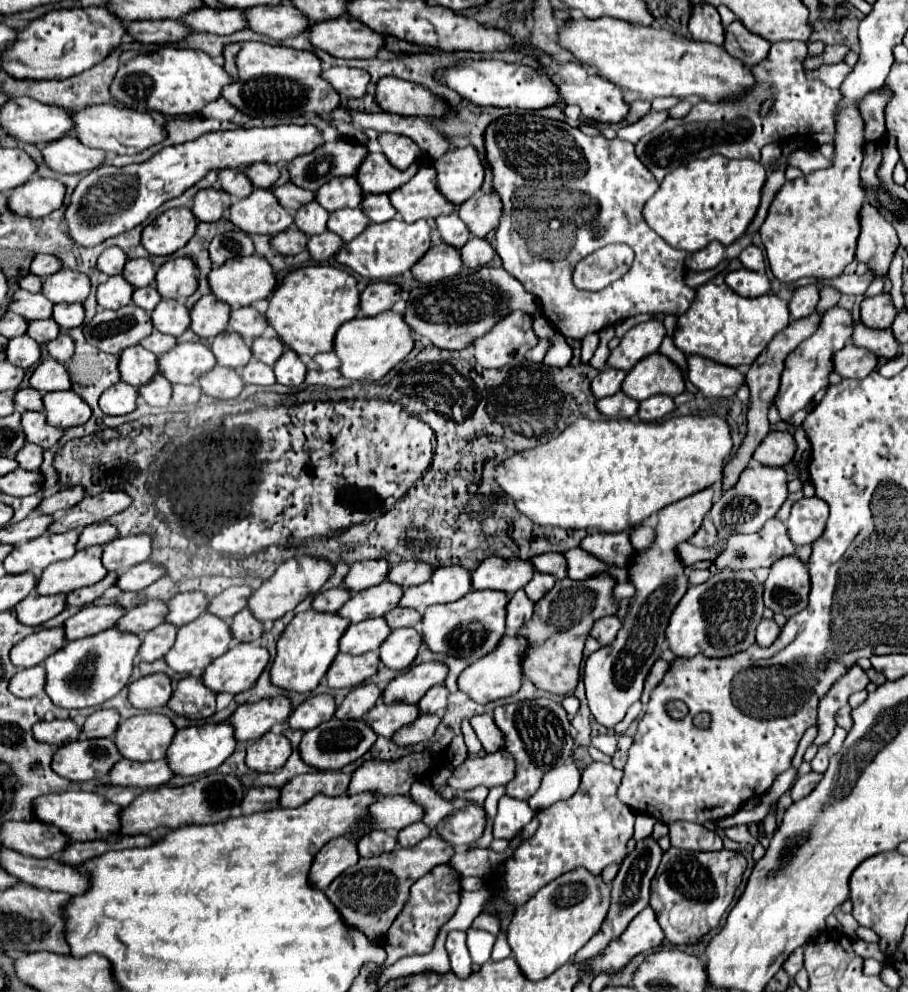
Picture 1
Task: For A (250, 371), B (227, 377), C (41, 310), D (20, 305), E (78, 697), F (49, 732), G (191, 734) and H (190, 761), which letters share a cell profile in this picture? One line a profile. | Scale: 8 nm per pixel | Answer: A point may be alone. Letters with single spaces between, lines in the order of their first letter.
A
B
C D
E
F
G H

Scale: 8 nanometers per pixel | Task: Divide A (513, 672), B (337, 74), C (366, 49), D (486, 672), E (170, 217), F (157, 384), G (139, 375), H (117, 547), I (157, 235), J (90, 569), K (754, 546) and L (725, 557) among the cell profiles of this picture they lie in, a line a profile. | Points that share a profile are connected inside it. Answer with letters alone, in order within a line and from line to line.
A D
B
C
E I
F
G
H
J
K L

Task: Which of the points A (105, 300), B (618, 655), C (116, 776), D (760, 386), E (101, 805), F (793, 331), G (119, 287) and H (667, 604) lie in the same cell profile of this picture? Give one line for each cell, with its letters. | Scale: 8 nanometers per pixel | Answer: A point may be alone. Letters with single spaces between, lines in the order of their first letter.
A G
B H
C
D F
E

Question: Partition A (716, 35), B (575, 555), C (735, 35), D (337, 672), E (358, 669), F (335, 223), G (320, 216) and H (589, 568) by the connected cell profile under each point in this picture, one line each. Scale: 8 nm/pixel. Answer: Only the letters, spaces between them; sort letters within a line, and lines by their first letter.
A
B H
C
D E
F
G

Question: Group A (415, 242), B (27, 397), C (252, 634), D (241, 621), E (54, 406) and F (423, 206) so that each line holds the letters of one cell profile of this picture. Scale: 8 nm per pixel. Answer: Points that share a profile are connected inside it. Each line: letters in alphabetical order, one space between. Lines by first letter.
A
B
C D
E
F

